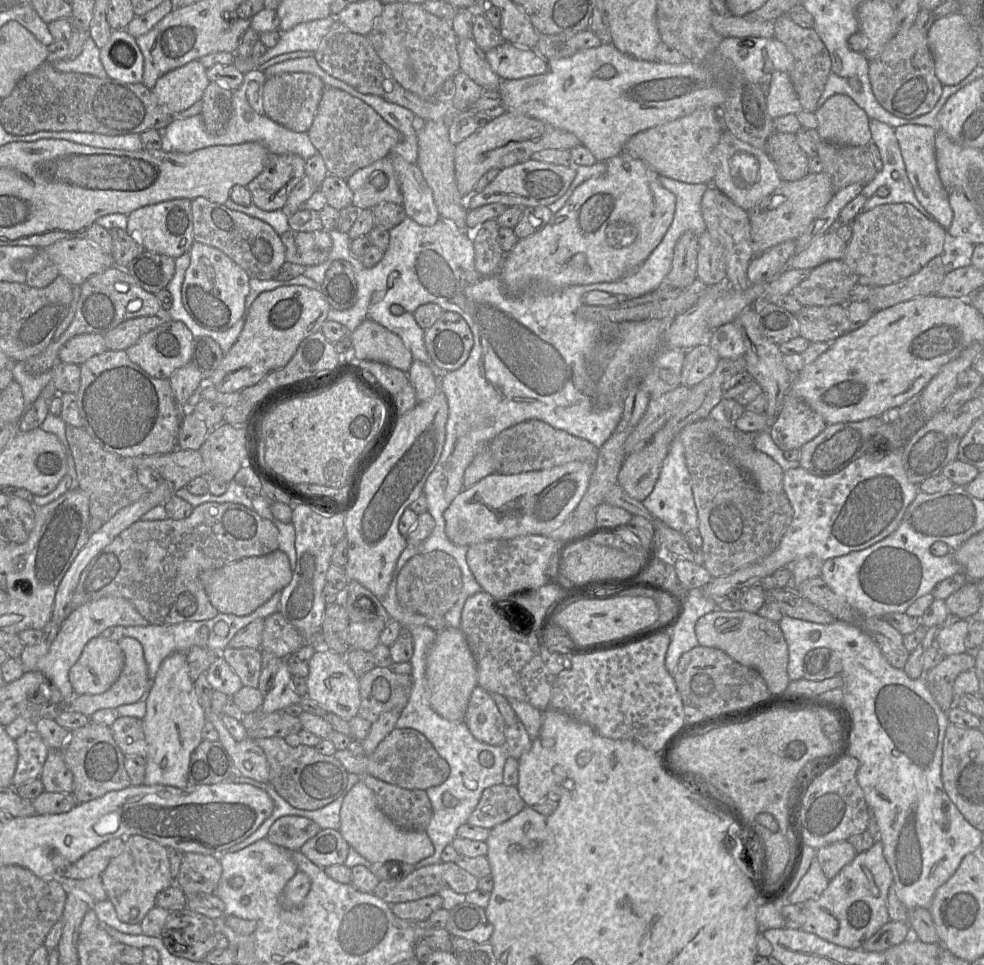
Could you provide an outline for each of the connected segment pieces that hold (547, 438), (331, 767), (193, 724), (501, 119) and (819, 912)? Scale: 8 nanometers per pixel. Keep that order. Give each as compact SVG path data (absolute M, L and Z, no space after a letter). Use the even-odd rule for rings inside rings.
M541 420L524 421L503 430L488 442L487 449L495 463L495 473L502 475L546 470L570 462L584 462L594 466L599 453L599 448L591 442Z
M255 738L255 744L265 753L268 763L268 780L277 794L286 800L291 806L300 810L318 810L335 801L347 784L348 772L343 765L334 757L323 755L309 747L300 744L296 747L288 745L283 738Z
M175 652L161 663L146 701L146 715L142 719L147 743L144 785L165 785L176 788L190 786L188 768L190 756L202 739L206 721L199 704L195 683L189 676L187 655Z
M505 112L496 115L485 126L455 145L455 180L460 194L466 199L475 192L479 179L491 169L504 168L531 160L531 156L545 149L570 150L580 146L580 140L572 133L558 129L541 120Z
M879 833L874 839L870 849L857 853L850 863L829 880L826 889L818 898L806 900L801 904L805 915L802 930L842 947L860 949L865 941L890 920L887 895L893 884L893 876L883 855ZM869 882L873 882L879 888L878 896L871 893Z

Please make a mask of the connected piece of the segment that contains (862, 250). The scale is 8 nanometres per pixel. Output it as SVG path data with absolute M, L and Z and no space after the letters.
M888 203L878 205L875 208L866 211L860 212L859 215L851 222L852 226L852 237L847 242L846 253L843 257L843 261L849 266L851 271L858 276L867 276L872 280L872 286L884 286L889 285L895 282L898 282L922 269L930 260L934 257L939 256L943 253L943 246L945 241L945 235L947 230L944 229L938 222L932 221L928 219L925 215L923 215L918 209L916 209L910 203Z

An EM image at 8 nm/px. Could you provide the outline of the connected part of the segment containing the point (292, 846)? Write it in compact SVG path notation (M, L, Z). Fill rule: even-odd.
M283 816L272 824L266 838L287 850L299 851L301 846L320 830L319 825L311 819Z

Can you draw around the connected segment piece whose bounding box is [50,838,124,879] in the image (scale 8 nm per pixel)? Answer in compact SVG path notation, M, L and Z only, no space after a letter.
M113 838L90 850L76 862L70 862L57 849L51 849L50 858L57 878L87 879L101 875L123 846L123 838Z

